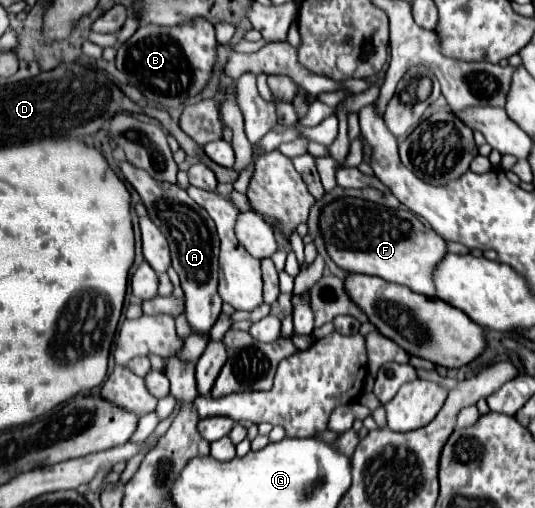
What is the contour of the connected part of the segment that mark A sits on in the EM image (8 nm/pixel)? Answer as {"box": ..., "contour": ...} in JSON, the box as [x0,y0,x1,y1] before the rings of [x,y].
{"box":[119,162,223,334],"contour":[[[119,162],[119,168],[121,168],[125,180],[141,196],[141,200],[149,212],[149,218],[155,222],[155,226],[165,234],[165,238],[169,242],[173,268],[179,274],[181,288],[185,292],[185,316],[191,326],[191,332],[193,334],[209,334],[221,314],[221,304],[223,304],[223,300],[217,294],[219,236],[215,232],[215,222],[177,184],[157,182],[145,170],[139,170],[129,162]]]}

